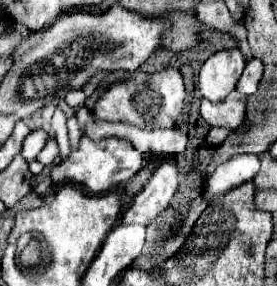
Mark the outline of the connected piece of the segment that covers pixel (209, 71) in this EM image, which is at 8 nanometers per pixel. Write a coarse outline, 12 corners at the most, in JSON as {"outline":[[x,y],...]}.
{"outline":[[238,49],[214,53],[200,69],[200,93],[226,99],[244,71]]}

